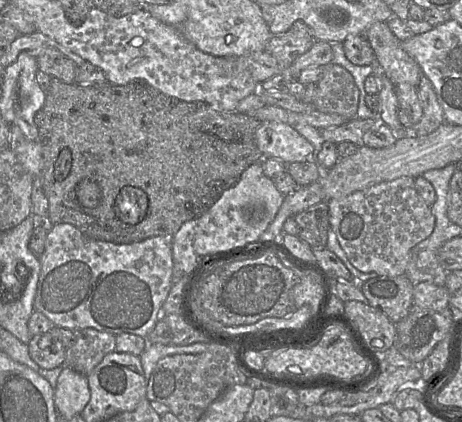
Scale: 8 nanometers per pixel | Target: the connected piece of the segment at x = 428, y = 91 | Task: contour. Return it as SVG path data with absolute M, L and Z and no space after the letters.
M423 74L418 85L418 94L422 104L423 115L419 123L413 127L412 134L425 136L438 129L445 120L433 85Z

